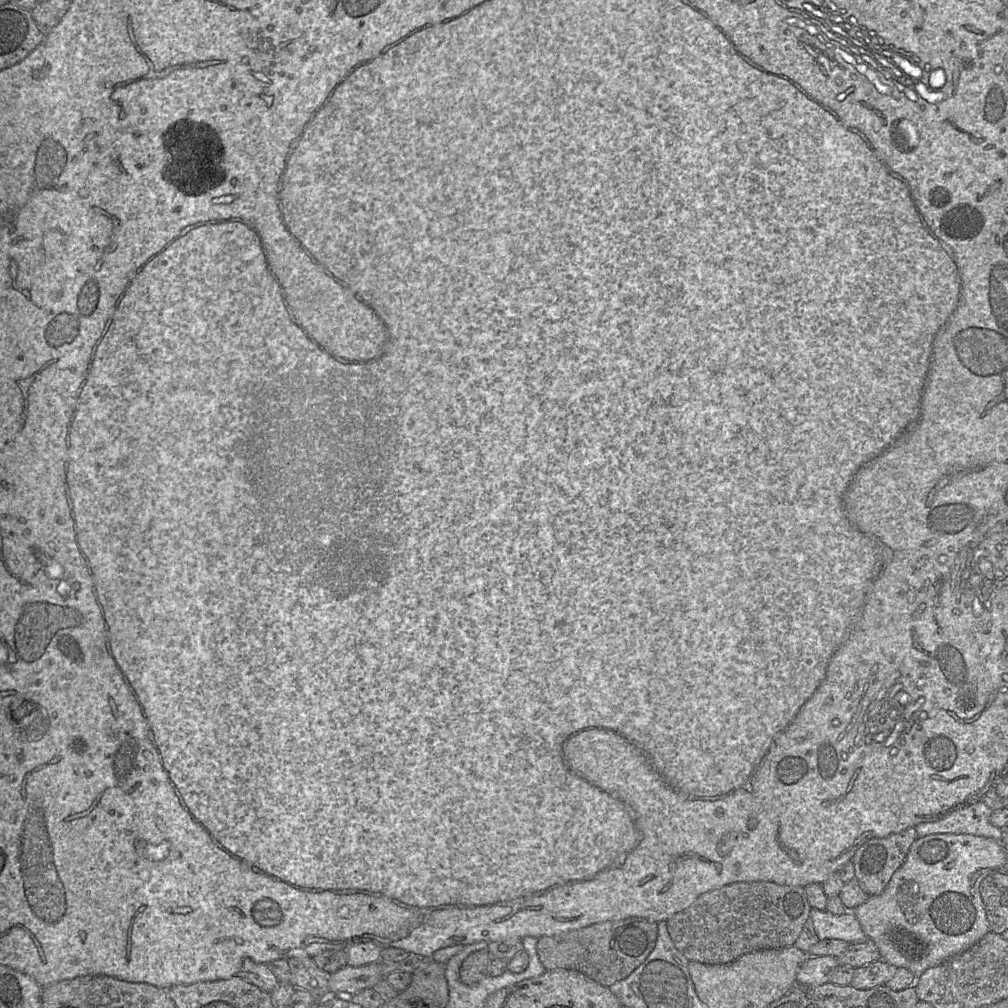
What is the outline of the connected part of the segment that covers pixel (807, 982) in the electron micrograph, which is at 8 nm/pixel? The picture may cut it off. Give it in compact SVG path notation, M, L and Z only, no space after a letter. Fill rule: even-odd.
M807 956L796 975L797 986L821 986L829 983L840 963L837 957Z

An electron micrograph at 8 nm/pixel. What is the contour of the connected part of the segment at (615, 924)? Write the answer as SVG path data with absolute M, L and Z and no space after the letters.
M629 917L604 921L580 929L537 938L536 951L546 970L569 969L583 973L609 987L626 978L653 950L658 934L656 922Z

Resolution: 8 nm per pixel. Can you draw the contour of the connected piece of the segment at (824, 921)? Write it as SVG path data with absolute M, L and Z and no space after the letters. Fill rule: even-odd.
M812 908L809 917L819 940L839 939L849 944L869 940L853 911L835 916L826 910Z

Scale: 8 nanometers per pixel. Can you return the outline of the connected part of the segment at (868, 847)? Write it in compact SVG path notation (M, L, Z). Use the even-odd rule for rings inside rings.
M911 827L889 836L870 839L856 850L851 859L855 878L869 896L883 892L917 838L915 828Z

